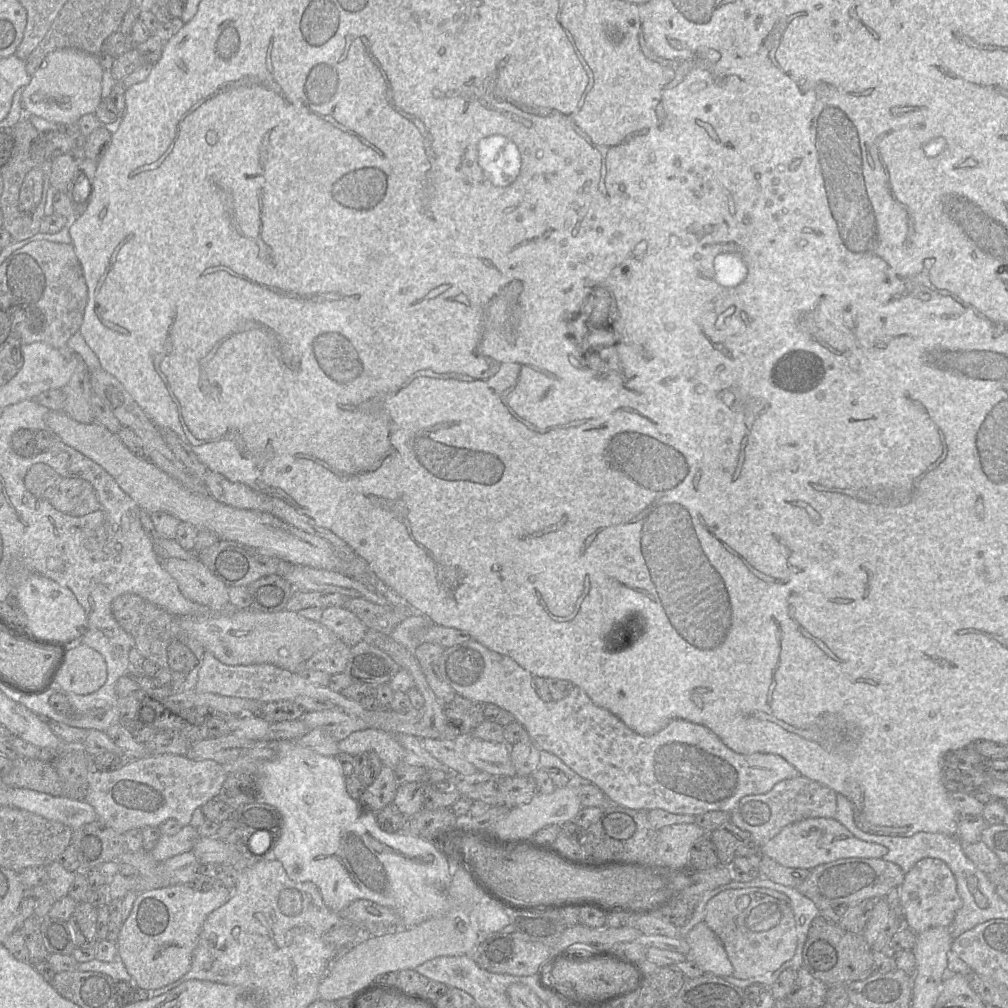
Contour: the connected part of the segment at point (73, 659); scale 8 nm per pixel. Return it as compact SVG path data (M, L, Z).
M77 643L66 657L56 678L56 691L90 694L100 689L107 680L107 664L96 650Z

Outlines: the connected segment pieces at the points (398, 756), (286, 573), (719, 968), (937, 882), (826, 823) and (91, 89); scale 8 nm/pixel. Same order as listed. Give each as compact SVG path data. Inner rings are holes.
M367 728L351 733L338 742L340 752L356 756L363 753L375 753L382 766L395 769L403 761L403 748L393 734Z
M282 561L279 565L279 575L295 590L338 592L346 597L364 598L380 605L388 603L380 592L337 571Z
M703 921L685 936L689 945L686 959L693 961L703 973L719 977L733 975L732 965L717 936Z
M936 858L918 861L905 874L904 881L899 886L899 894L903 907L903 925L916 934L933 927L950 926L962 907L953 873L942 860Z
M815 817L794 822L761 846L764 855L787 868L812 870L844 858L883 858L887 848L856 838L835 818Z
M62 48L48 53L37 71L31 76L29 84L23 88L22 106L25 115L43 118L58 125L77 123L88 113L94 113L102 100L103 68L95 54L76 48Z

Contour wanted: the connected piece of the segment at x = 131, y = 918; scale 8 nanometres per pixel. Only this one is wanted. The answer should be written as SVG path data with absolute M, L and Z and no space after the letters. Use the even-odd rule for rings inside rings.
M176 884L141 892L124 921L116 941L117 958L122 961L137 987L145 990L162 988L179 980L192 965L200 933L208 915L225 904L232 891L220 885L209 891L196 890L190 884Z

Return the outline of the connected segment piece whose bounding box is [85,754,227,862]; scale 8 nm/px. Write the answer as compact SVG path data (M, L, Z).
M148 754L137 760L126 760L122 768L107 772L98 771L94 767L92 758L92 772L89 774L85 800L94 807L98 820L122 834L125 834L130 829L161 826L169 819L177 820L183 828L174 835L162 834L156 846L151 851L148 851L156 861L162 862L193 849L201 838L197 828L190 824L193 812L197 808L202 808L209 800L219 796L226 777L227 768L225 766L214 760L193 759L188 754Z

